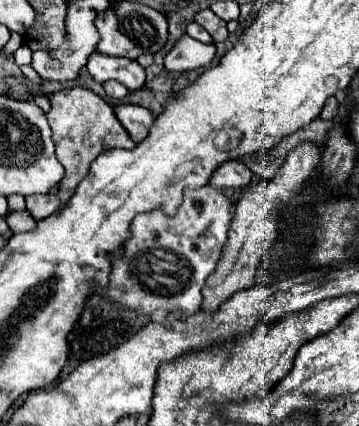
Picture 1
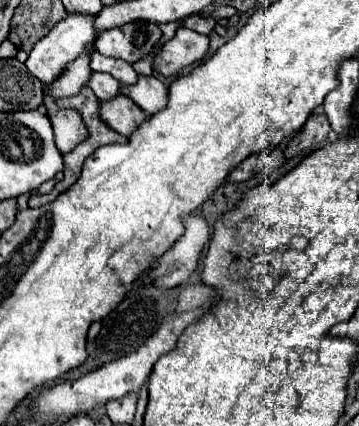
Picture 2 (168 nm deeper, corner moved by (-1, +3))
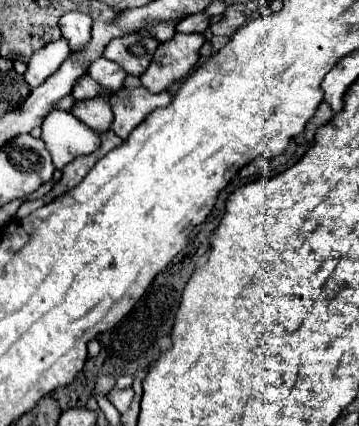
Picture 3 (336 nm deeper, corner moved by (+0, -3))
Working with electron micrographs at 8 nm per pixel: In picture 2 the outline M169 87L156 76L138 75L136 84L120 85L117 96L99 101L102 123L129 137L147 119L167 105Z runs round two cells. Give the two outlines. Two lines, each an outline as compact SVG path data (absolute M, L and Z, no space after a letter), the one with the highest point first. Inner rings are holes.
M138 75L136 84L120 85L119 93L130 98L149 117L166 107L169 87L156 76Z
M121 93L110 100L99 101L98 115L107 127L127 137L147 119L144 111Z

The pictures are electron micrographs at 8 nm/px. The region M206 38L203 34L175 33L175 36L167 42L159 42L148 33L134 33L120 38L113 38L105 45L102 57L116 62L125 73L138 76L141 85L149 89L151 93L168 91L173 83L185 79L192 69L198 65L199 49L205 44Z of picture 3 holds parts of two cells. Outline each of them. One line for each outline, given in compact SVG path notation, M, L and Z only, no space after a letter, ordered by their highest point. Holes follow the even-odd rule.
M134 33L113 38L105 45L102 57L116 62L125 73L141 77L149 66L160 42L148 33Z
M175 33L167 42L160 42L149 66L141 75L141 85L151 93L168 91L173 83L185 79L198 65L199 49L205 44L203 34Z

